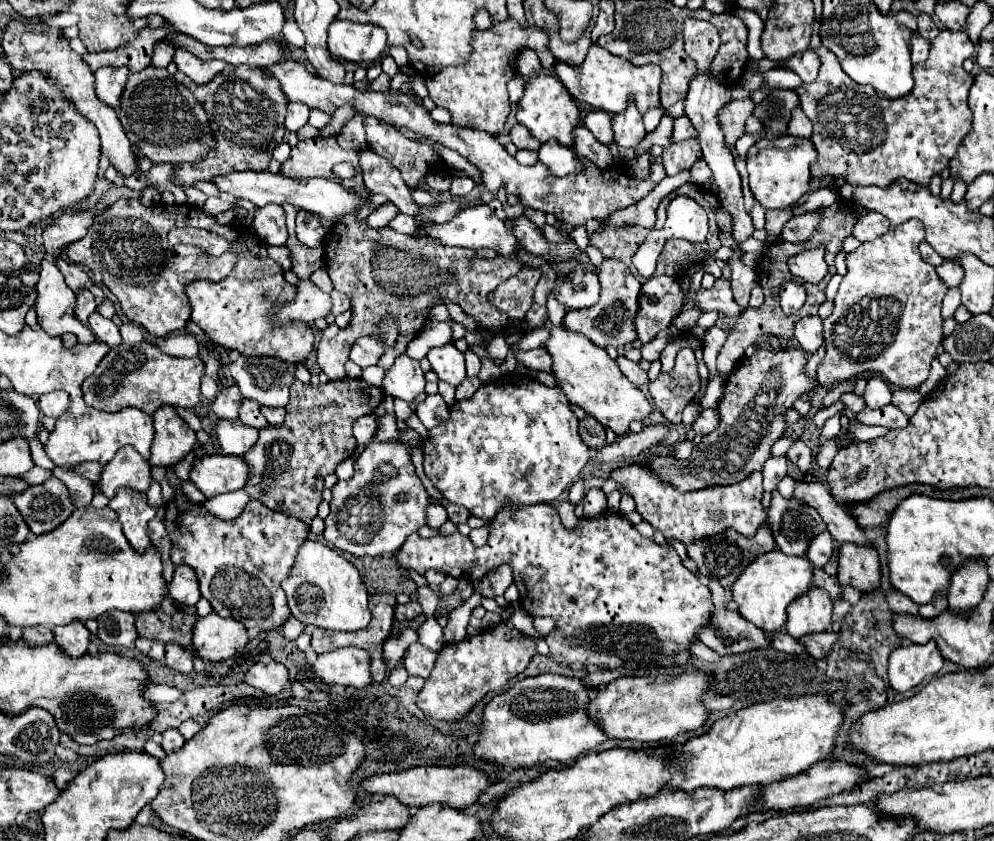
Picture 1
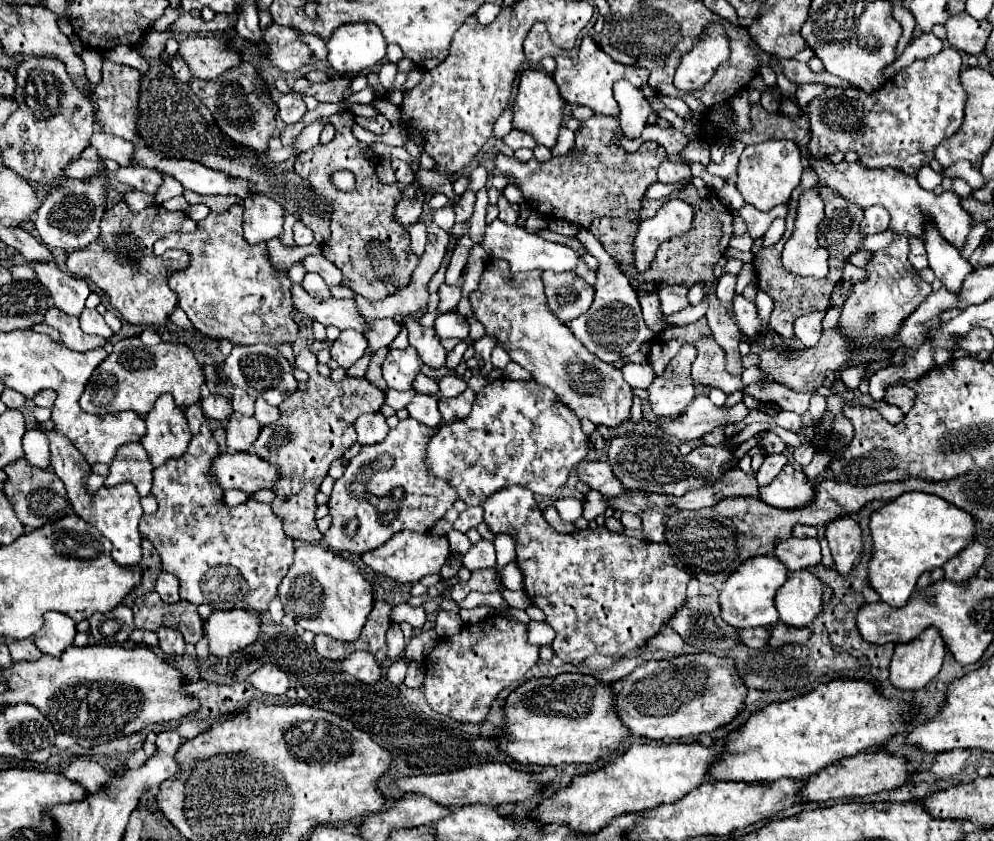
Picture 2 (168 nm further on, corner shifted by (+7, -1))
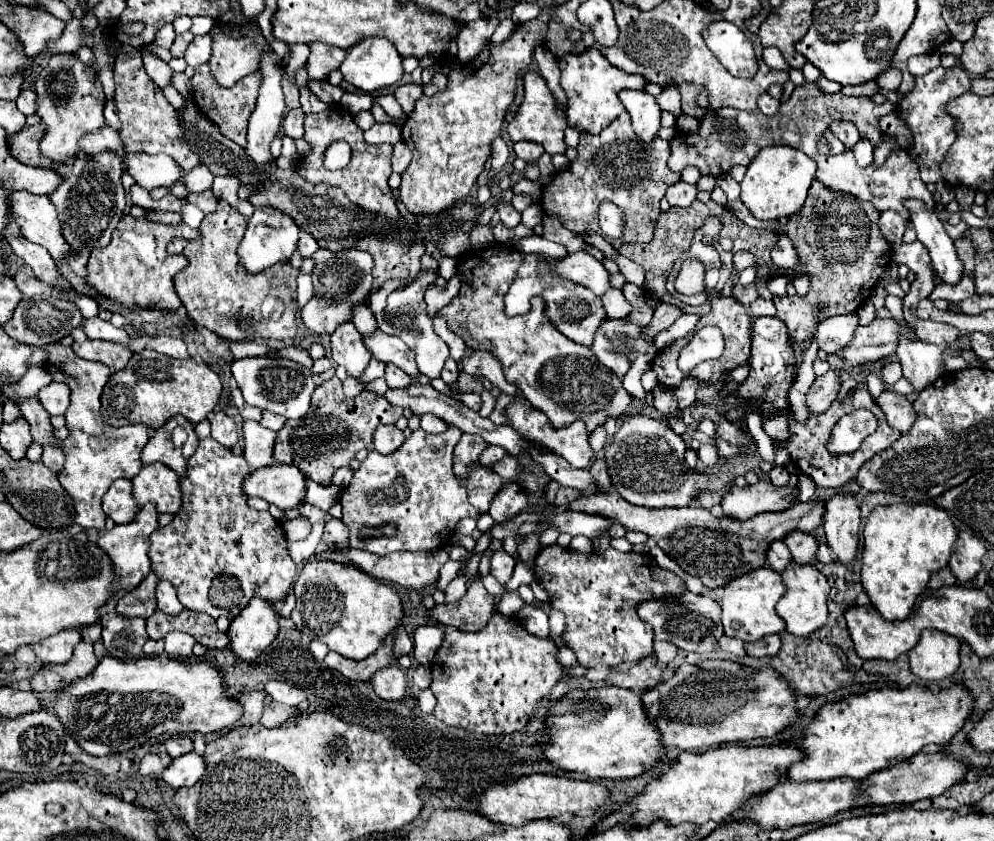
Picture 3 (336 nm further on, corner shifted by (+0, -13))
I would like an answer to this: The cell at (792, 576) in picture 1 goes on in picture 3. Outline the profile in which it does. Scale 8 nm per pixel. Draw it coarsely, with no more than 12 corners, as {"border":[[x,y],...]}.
{"border":[[759,567],[725,585],[727,637],[759,641],[785,631],[775,605],[781,575]]}

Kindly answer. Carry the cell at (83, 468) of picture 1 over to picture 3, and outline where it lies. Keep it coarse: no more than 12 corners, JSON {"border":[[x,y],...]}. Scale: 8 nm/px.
{"border":[[131,479],[113,481],[103,511],[115,523],[139,513]]}

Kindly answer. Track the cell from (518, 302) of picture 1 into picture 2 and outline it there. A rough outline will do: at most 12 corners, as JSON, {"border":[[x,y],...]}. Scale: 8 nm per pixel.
{"border":[[492,259],[474,317],[580,419],[618,427],[632,387]]}

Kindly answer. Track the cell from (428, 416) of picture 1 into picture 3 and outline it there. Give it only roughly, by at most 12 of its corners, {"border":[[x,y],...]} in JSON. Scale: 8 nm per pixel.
{"border":[[435,415],[421,417],[421,429],[443,433],[447,423]]}

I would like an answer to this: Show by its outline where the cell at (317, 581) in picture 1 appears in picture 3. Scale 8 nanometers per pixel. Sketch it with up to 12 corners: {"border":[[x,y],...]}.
{"border":[[311,557],[291,619],[363,661],[403,619],[399,591]]}

